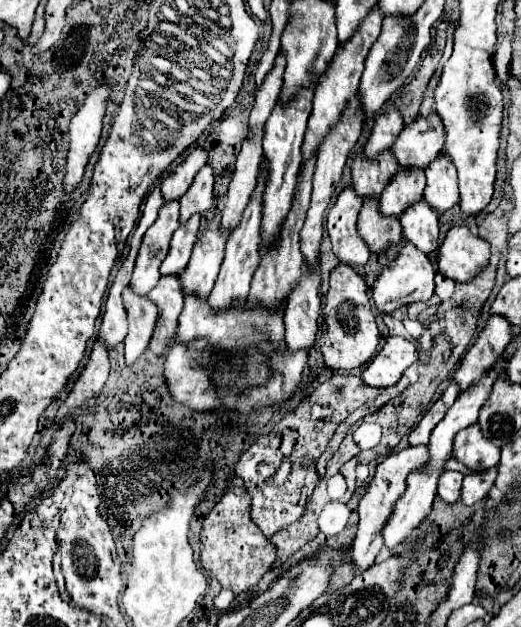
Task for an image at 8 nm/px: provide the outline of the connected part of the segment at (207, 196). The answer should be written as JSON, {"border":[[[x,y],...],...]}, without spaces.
{"border":[[[205,166],[187,190],[187,194],[179,200],[181,204],[181,224],[185,224],[193,214],[205,214],[207,210],[213,208],[213,170],[211,166]]]}

